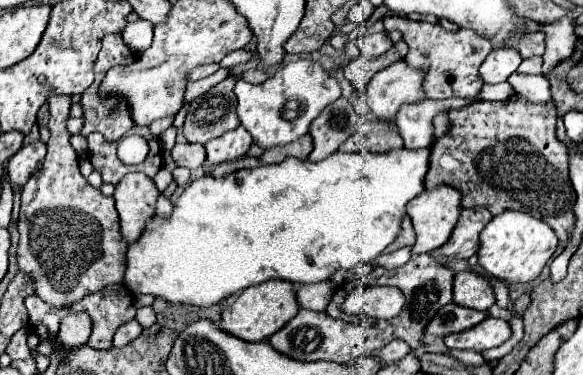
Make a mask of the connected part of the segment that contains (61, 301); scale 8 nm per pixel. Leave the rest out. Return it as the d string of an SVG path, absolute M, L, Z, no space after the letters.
M60 95L60 99L50 99L50 141L48 153L42 169L28 179L22 187L22 203L20 203L20 217L18 217L18 231L20 231L20 245L18 245L18 265L20 271L28 271L36 279L36 295L44 299L52 307L64 307L72 301L80 301L84 295L92 291L100 291L108 285L122 283L124 279L124 247L126 241L120 233L118 213L114 209L114 197L102 195L94 189L78 169L78 155L70 145L70 133L66 129L70 97Z

